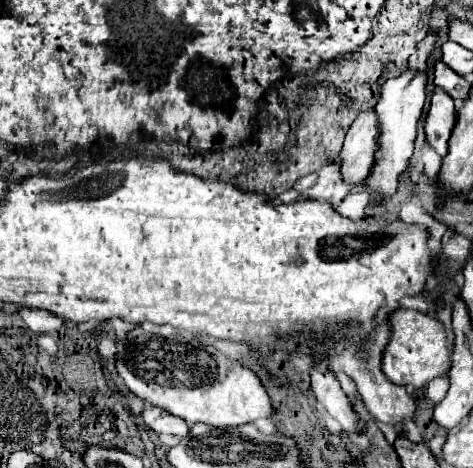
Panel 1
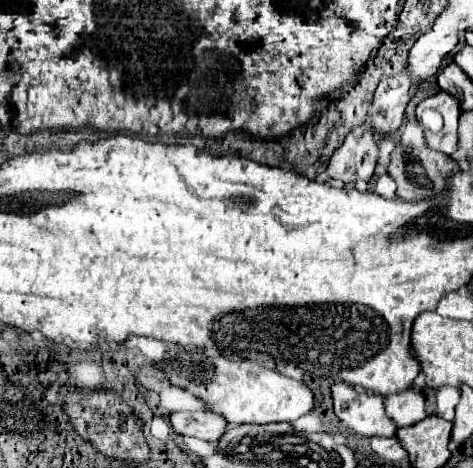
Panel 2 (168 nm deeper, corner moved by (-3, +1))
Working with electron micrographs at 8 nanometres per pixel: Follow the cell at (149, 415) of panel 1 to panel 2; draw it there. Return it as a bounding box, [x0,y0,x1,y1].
[169,411,225,441]

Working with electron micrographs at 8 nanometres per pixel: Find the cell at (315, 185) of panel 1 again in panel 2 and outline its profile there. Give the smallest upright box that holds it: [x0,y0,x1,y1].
[325,127,379,187]

